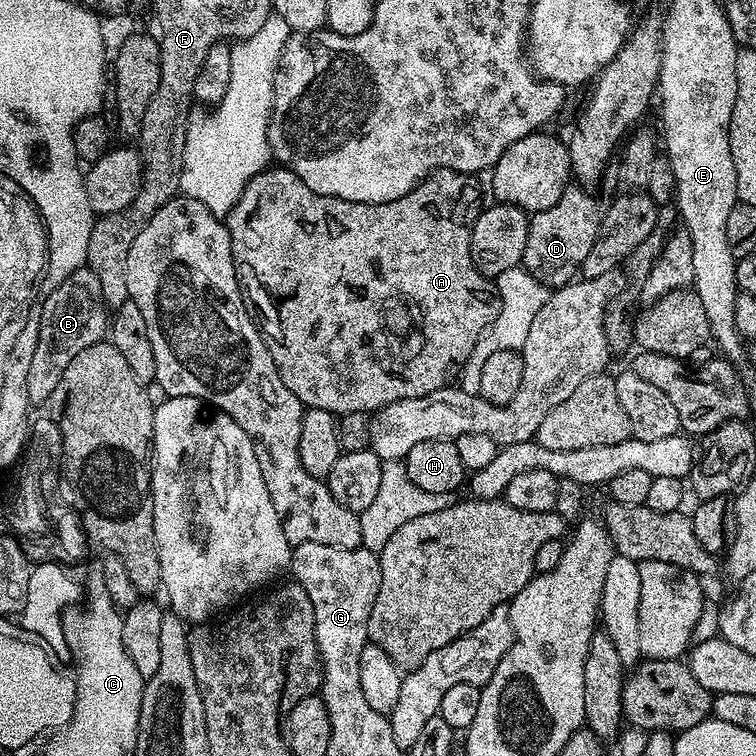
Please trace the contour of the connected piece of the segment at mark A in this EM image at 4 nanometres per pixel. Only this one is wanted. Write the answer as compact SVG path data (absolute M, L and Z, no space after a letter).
M269 166L254 178L250 178L238 202L234 202L226 217L234 266L246 293L247 303L258 317L260 334L264 337L268 353L274 358L274 366L284 385L300 399L305 409L317 408L333 414L372 414L378 408L385 408L387 404L406 398L422 398L422 394L447 388L459 377L464 363L474 350L474 342L478 342L482 330L486 330L486 326L494 322L500 309L500 295L496 293L495 283L480 273L478 266L474 266L472 257L471 227L474 213L477 211L476 199L480 196L472 180L475 179L469 173L439 168L430 173L417 188L410 190L410 194L394 198L394 202L351 204L342 198L310 190L310 186L306 186L306 182L298 178L298 174L283 166Z

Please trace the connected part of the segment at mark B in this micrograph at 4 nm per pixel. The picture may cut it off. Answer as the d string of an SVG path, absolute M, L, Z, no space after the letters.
M85 266L74 270L46 298L38 326L38 342L34 346L34 358L30 358L30 370L26 378L26 394L29 405L43 405L54 394L54 386L62 378L62 370L70 366L70 358L86 346L94 346L105 339L110 328L110 312L104 303L98 278Z

